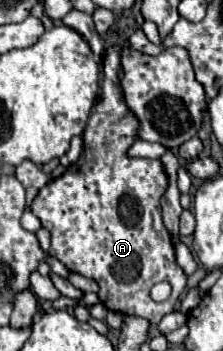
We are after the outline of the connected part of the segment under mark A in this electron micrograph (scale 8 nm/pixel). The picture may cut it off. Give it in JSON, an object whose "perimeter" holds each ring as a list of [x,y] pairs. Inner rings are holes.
{"perimeter":[[[111,31],[111,33],[107,35],[107,39],[105,39],[105,53],[103,53],[103,79],[101,79],[99,101],[95,103],[95,107],[93,107],[93,111],[91,111],[91,119],[89,119],[89,123],[87,123],[87,127],[85,127],[85,131],[83,131],[83,153],[81,153],[81,157],[77,159],[77,163],[73,163],[71,167],[67,167],[67,171],[65,171],[61,177],[49,181],[49,183],[37,193],[35,201],[31,203],[31,211],[41,219],[41,225],[51,231],[51,249],[49,249],[49,255],[55,257],[55,259],[59,259],[69,271],[79,273],[79,275],[83,275],[83,277],[89,277],[89,279],[97,281],[99,287],[101,287],[101,303],[103,303],[107,309],[111,309],[111,311],[123,311],[123,313],[131,313],[131,315],[139,315],[139,317],[149,319],[151,323],[159,323],[161,317],[165,317],[167,313],[171,313],[171,311],[175,309],[175,305],[177,305],[181,293],[185,291],[187,277],[185,277],[183,269],[175,263],[175,249],[173,249],[173,243],[171,243],[171,235],[169,235],[169,231],[165,229],[165,225],[163,225],[163,221],[161,221],[161,203],[159,203],[159,201],[161,201],[163,193],[167,191],[167,173],[163,173],[163,163],[161,163],[159,159],[137,159],[137,157],[129,157],[129,155],[127,155],[129,147],[139,139],[139,137],[137,137],[137,133],[139,133],[139,119],[135,117],[135,113],[131,113],[131,109],[127,109],[127,103],[123,101],[123,89],[121,89],[121,85],[119,85],[119,81],[121,81],[121,77],[123,77],[123,67],[121,67],[121,61],[119,61],[119,53],[121,53],[125,41],[127,41],[127,39],[125,39],[119,31]],[[159,281],[169,281],[171,287],[173,287],[173,293],[171,293],[171,297],[169,297],[169,303],[153,303],[153,299],[149,297],[151,287],[153,287],[155,283],[159,283]]]}

